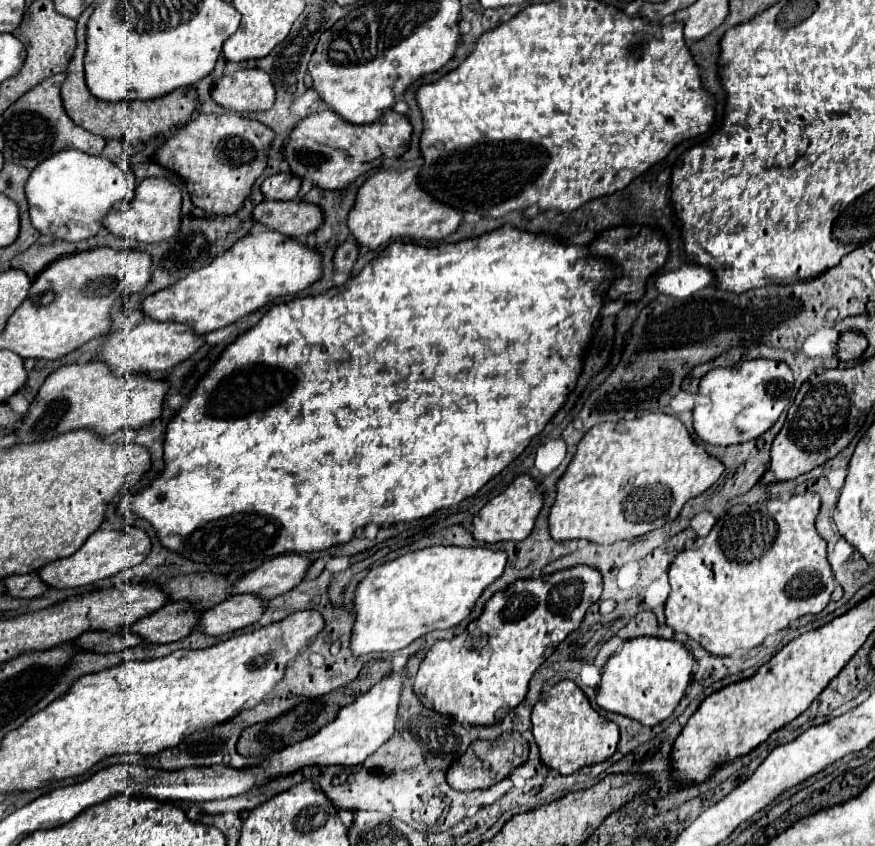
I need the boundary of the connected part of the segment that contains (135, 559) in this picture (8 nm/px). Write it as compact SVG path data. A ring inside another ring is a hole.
M141 527L123 529L123 531L99 529L83 543L83 547L77 553L45 565L39 571L39 575L43 581L47 581L47 585L57 587L57 589L81 587L81 585L89 585L89 583L95 583L99 579L111 577L111 575L115 575L127 567L139 565L149 553L151 553L151 539Z

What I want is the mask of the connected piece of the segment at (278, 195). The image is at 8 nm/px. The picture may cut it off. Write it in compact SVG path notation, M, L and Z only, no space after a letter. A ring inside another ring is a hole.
M281 171L275 173L271 177L267 177L261 185L261 191L265 195L265 199L277 199L277 201L293 201L297 199L299 193L299 177L295 177L295 173L291 171Z

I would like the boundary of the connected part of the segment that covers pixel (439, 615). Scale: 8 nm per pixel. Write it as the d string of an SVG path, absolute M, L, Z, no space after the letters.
M435 545L373 567L355 591L357 619L351 637L353 653L399 651L435 629L459 625L471 615L483 591L503 575L505 565L507 553L503 551Z

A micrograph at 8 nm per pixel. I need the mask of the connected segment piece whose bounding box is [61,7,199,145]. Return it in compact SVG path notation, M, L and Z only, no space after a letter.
M89 7L79 19L77 19L77 49L75 55L69 63L67 69L67 79L61 85L61 97L63 97L63 105L67 109L67 115L79 123L83 129L101 135L103 139L121 139L127 145L139 145L145 143L147 139L153 139L173 127L181 127L185 125L195 113L197 113L197 91L195 87L183 87L183 89L175 89L173 93L153 99L153 101L119 101L119 103L107 103L107 101L99 101L95 99L87 85L85 85L85 75L83 75L83 57L85 57L85 29L87 29L87 21L91 17L93 7Z

